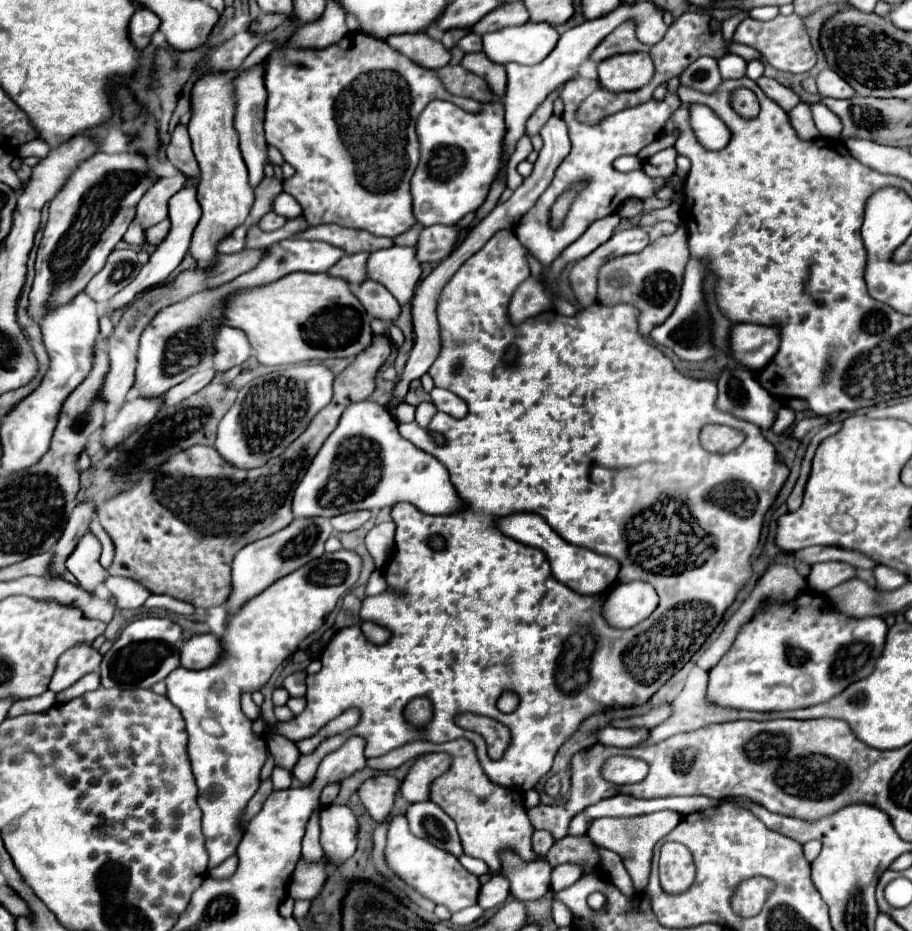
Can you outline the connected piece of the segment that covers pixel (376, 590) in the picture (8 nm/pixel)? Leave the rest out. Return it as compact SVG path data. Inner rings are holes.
M373 571L367 583L367 595L381 595L383 591L387 591L387 581L383 579L381 571Z

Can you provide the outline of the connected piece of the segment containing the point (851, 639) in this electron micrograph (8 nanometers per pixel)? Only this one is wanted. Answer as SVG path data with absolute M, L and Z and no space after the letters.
M805 587L793 599L767 599L755 609L755 615L739 629L731 649L711 669L705 699L711 705L749 711L791 711L827 703L827 699L839 695L839 691L843 691L847 685L871 675L883 651L887 631L889 627L885 619L847 617L845 613L837 611L823 593L809 587Z

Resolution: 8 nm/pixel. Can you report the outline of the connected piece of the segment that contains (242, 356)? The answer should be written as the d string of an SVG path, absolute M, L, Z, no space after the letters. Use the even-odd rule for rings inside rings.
M221 325L215 335L215 371L227 371L241 365L251 355L249 339L235 327Z

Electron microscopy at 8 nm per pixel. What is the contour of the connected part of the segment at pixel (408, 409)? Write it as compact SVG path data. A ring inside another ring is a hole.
M401 401L397 405L387 405L387 407L397 423L411 423L415 419L415 407L407 405L405 401Z

